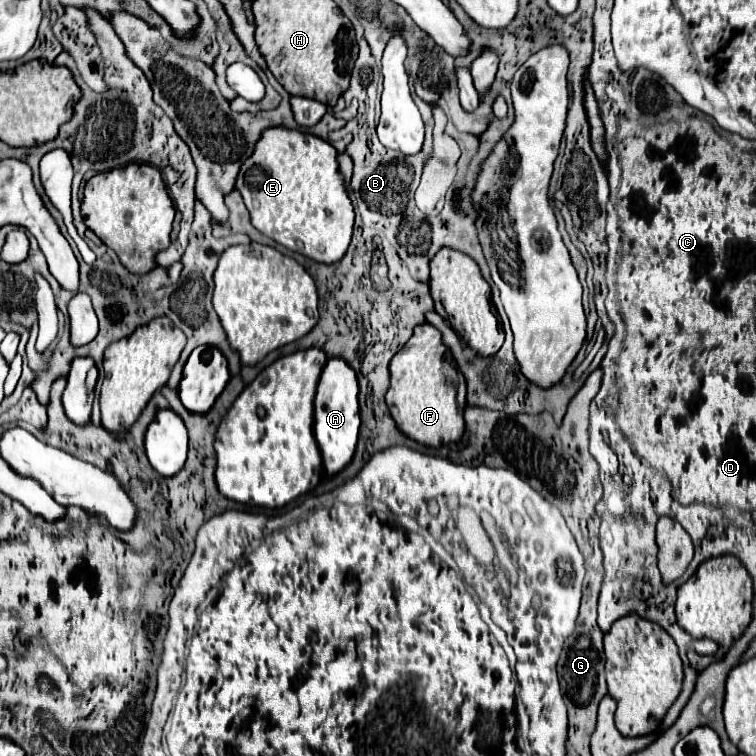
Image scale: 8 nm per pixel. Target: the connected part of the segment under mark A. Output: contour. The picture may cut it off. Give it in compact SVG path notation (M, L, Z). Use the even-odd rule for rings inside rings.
M332 358L322 370L314 398L314 438L322 454L324 472L328 476L338 474L352 460L358 440L358 428L360 428L360 408L358 408L356 374L344 360Z

